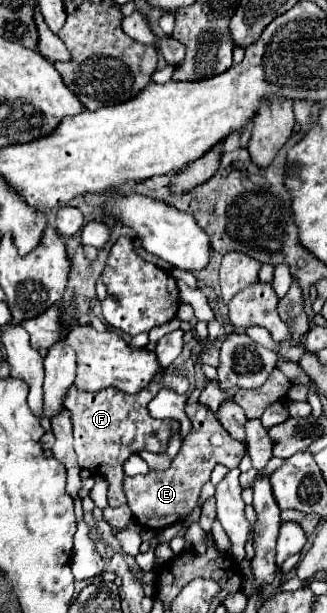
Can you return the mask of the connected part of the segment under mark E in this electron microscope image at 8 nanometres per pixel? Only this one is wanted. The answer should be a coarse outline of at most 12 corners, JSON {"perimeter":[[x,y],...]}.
{"perimeter":[[187,404],[191,432],[163,472],[123,480],[141,526],[164,529],[199,504],[213,466],[245,446],[209,408]]}

